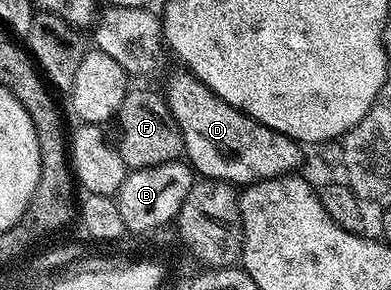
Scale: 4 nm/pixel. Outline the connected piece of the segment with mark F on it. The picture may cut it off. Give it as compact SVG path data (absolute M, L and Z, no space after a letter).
M130 89L117 112L115 122L121 125L121 139L116 140L115 147L129 170L176 162L182 157L185 145L179 124L175 124L175 116L171 116L164 97L158 91L157 94L153 90Z

